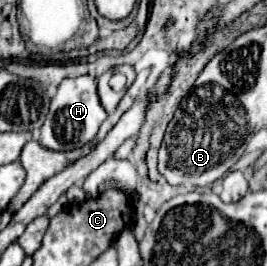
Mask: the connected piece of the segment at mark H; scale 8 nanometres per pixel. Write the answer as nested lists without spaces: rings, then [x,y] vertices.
[[[91,76],[67,78],[59,84],[57,94],[51,100],[47,120],[41,126],[39,144],[53,152],[77,150],[95,138],[95,134],[105,118],[107,118],[107,112],[101,108],[101,102],[97,96],[97,80]]]

